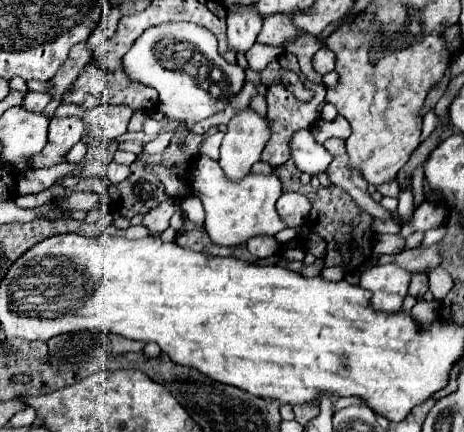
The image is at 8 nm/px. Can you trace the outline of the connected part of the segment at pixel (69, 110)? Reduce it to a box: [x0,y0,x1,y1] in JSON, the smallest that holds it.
[54,104,84,118]

